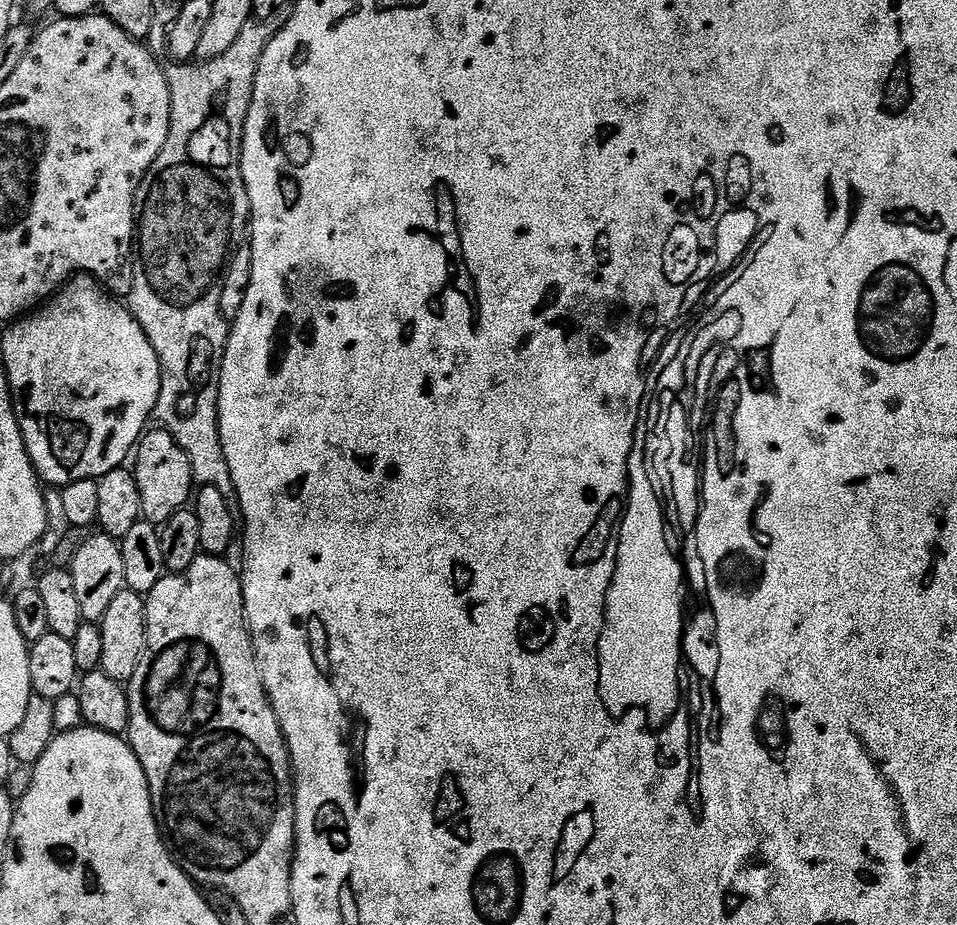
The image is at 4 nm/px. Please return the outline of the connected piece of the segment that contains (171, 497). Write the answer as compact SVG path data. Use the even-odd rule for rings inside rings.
M156 426L140 437L140 442L134 449L135 460L134 475L140 495L140 515L148 523L162 526L175 512L181 511L187 505L184 504L187 500L189 503L193 499L194 481L190 458L186 458L182 446L174 442L170 433Z

